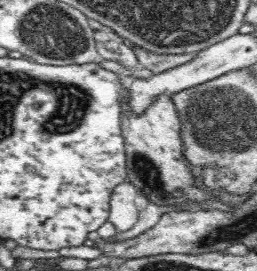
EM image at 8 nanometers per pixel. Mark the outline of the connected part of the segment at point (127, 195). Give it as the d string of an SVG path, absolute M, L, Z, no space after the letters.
M127 179L112 190L108 220L117 231L127 231L135 225L139 213L135 199L138 189Z

